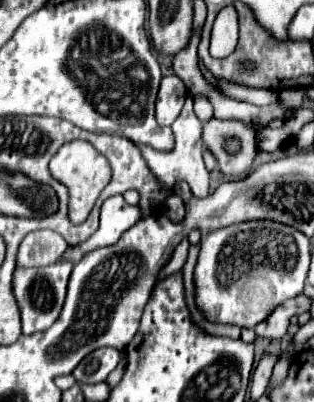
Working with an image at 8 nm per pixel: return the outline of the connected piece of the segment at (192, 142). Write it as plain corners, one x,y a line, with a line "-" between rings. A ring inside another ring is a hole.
192,97
186,99
182,113
172,123
172,131
176,137
174,153
154,153
154,149
146,149
146,145
140,145
142,157
146,159
146,163
150,163
156,177
160,177
160,181
164,181
166,185
172,187
178,181
186,181
190,185
194,197
206,197
208,195
208,171
206,171
204,161
202,161
202,151
204,151
204,147
202,147
202,123
192,111

